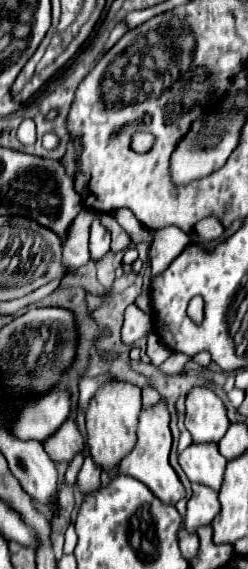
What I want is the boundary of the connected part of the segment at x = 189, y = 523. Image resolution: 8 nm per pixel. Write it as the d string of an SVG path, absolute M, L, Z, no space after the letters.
M193 484L193 496L187 502L187 514L185 514L185 530L197 532L197 528L211 524L211 520L219 512L219 500L217 492L211 488L205 488L201 484Z

